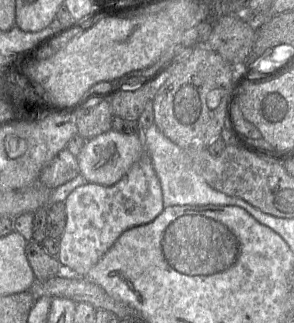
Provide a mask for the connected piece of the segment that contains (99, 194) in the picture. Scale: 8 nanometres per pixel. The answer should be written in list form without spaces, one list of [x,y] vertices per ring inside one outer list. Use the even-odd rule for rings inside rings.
[[[147,153],[134,163],[129,171],[114,185],[103,186],[88,182],[74,189],[64,203],[66,225],[59,241],[60,250],[56,259],[64,270],[70,272],[66,278],[81,277],[85,279],[89,270],[124,231],[152,222],[164,209],[160,182]]]

